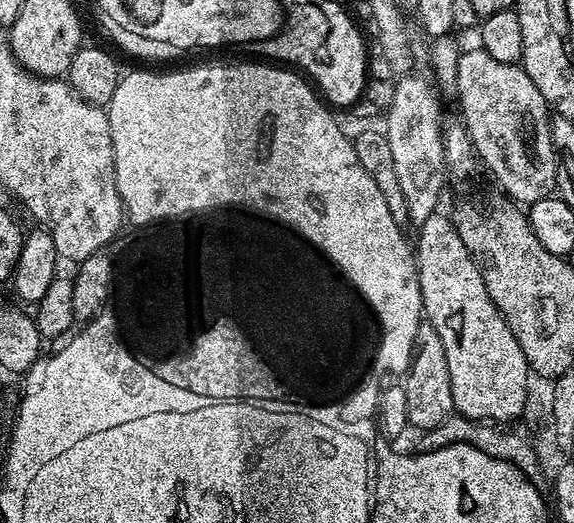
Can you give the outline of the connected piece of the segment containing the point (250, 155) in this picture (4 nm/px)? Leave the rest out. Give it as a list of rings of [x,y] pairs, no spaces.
[[[237,63],[234,67],[189,67],[186,71],[133,71],[130,75],[129,72],[122,74],[115,89],[115,97],[111,97],[107,105],[107,114],[111,125],[115,181],[124,214],[128,222],[130,219],[131,222],[137,223],[136,225],[152,225],[160,223],[161,220],[176,220],[192,216],[194,213],[208,213],[212,203],[221,203],[220,215],[241,215],[241,219],[257,219],[257,223],[269,223],[269,227],[277,227],[277,231],[293,235],[297,243],[305,243],[305,247],[309,247],[309,251],[313,251],[313,255],[317,255],[317,259],[321,259],[321,263],[329,267],[329,275],[333,275],[337,283],[341,283],[341,279],[352,277],[357,282],[357,287],[361,287],[361,291],[365,291],[365,295],[373,299],[373,307],[377,307],[377,311],[381,311],[381,319],[385,319],[385,347],[381,347],[379,365],[387,368],[394,377],[400,376],[409,370],[409,362],[413,359],[415,333],[423,322],[419,273],[410,240],[408,243],[404,235],[406,232],[399,225],[395,225],[395,217],[391,217],[391,209],[387,209],[387,201],[383,201],[379,185],[371,181],[371,173],[367,173],[359,157],[355,157],[353,139],[345,136],[344,129],[337,124],[336,117],[332,115],[334,112],[322,102],[318,92],[296,70],[261,63]]]

